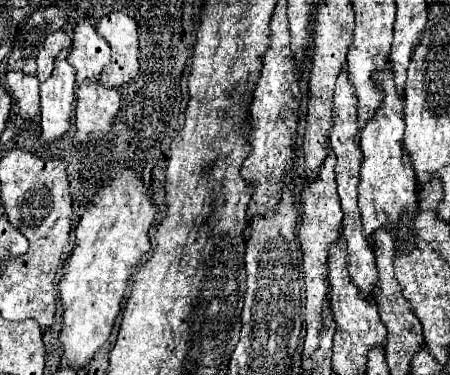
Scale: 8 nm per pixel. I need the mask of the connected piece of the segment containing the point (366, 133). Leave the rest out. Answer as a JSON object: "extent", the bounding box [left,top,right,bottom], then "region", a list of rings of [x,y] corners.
{"extent":[359,64,417,242],"region":[[[387,64],[385,68],[381,68],[379,72],[373,72],[373,82],[383,88],[383,104],[375,110],[373,118],[363,126],[361,130],[361,150],[365,154],[363,166],[361,166],[361,184],[359,184],[359,210],[361,210],[361,218],[363,218],[363,234],[367,236],[367,240],[371,242],[371,234],[381,228],[383,224],[389,226],[389,230],[395,234],[397,232],[397,222],[401,212],[415,212],[415,200],[417,200],[417,180],[415,180],[415,170],[411,164],[409,154],[403,148],[403,96],[397,92],[395,82],[393,82],[393,74],[391,74],[391,66]]]}

